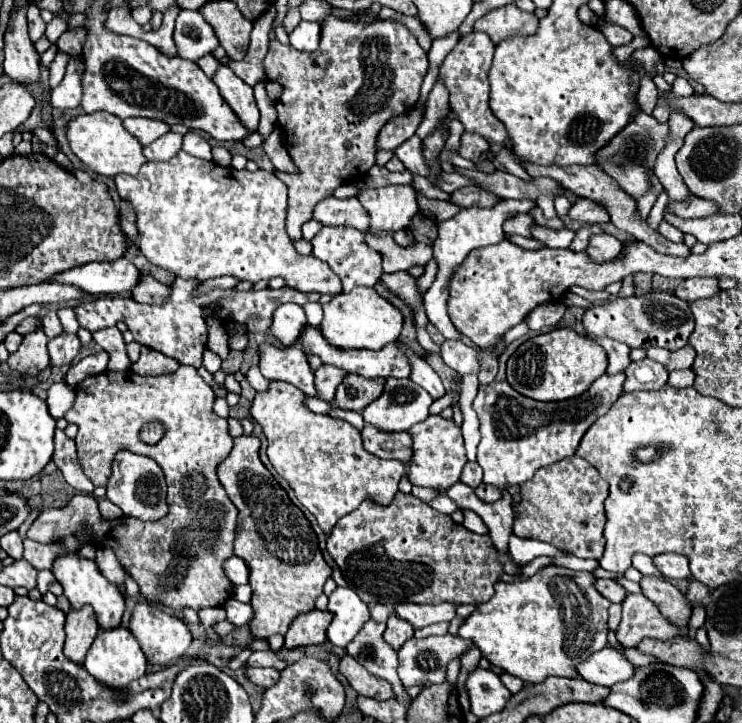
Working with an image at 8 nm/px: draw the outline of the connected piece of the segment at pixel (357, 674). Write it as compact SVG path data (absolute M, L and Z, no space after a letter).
M344 655L340 659L340 673L358 691L358 695L380 699L380 701L394 697L394 693L392 693L392 689L390 689L390 685L386 681L366 673L366 669L362 669L362 665L358 665L358 661L354 661L352 657Z

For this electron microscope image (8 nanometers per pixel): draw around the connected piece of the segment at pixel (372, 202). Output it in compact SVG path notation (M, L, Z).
M411 185L364 189L358 199L370 213L370 227L376 231L408 229L412 217L420 211L416 191Z

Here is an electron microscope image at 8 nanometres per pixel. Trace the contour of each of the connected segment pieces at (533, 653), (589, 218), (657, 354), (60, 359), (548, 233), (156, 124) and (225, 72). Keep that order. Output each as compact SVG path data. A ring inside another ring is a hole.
M556 565L540 569L526 581L496 583L494 597L476 605L474 613L460 625L458 635L472 639L492 665L524 679L526 683L540 683L550 675L576 677L576 665L590 653L608 645L606 619L610 603L598 595L592 583L592 573ZM580 633L582 637L588 635L582 645L582 639L578 637Z
M578 199L568 215L574 219L574 221L580 221L580 223L606 223L610 219L610 215L606 213L606 209L594 205L592 201L588 199Z
M686 345L686 347L678 349L678 351L668 351L668 349L662 349L662 347L650 347L646 353L648 353L650 359L660 361L662 365L666 365L668 371L690 369L692 361L696 357L696 353L694 353L694 349L690 345Z
M60 333L58 337L48 341L48 353L52 365L70 365L72 359L78 355L78 351L80 351L78 335Z
M534 225L532 227L532 237L546 243L550 249L556 249L556 247L568 247L574 239L574 231L570 229L560 229L560 231L552 231L552 229L546 229L546 227L540 227L540 225Z
M126 119L124 121L126 131L130 131L142 145L150 145L152 141L156 141L158 137L162 137L164 133L170 131L170 127L158 119Z
M222 65L216 75L214 75L214 83L220 89L220 95L224 97L224 101L230 105L230 109L236 113L236 117L240 119L240 123L246 127L248 133L258 131L258 123L260 123L260 111L252 93L252 87L246 85L242 79L238 79L232 69L228 69L226 65Z

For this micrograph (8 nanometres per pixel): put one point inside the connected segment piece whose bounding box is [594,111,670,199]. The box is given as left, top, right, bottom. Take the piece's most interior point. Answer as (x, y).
(629, 157)

